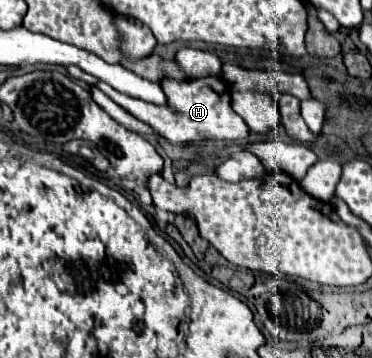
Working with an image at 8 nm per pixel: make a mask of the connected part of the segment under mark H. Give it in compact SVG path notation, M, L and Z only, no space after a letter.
M199 78L199 80L189 80L189 82L175 82L175 80L163 80L163 92L167 94L167 106L157 106L157 104L147 104L143 100L135 100L127 94L115 92L109 84L97 82L95 84L103 94L107 94L115 104L119 104L123 110L131 112L135 118L141 118L147 126L155 130L157 136L167 138L171 144L183 146L185 142L191 140L243 140L249 134L247 124L233 112L231 108L231 94L227 84L217 78Z

